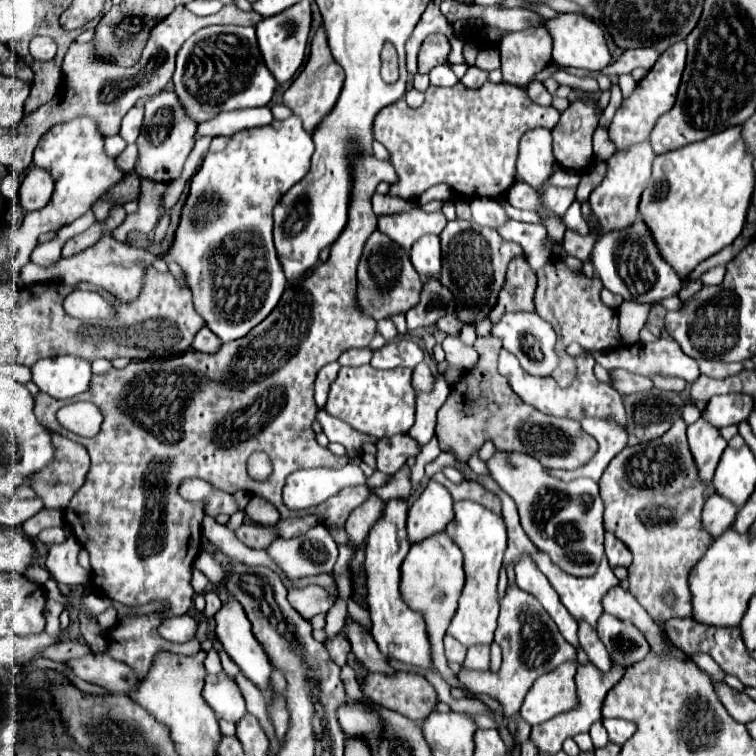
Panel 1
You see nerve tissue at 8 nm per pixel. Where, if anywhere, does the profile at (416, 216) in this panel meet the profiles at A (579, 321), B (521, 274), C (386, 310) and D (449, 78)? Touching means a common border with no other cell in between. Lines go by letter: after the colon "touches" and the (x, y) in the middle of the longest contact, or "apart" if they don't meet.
A: apart
B: apart
C: touches (392, 240)
D: apart

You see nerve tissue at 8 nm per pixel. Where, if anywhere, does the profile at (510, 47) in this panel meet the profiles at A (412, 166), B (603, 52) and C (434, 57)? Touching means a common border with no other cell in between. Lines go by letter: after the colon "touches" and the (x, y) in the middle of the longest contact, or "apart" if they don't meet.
A: touches (513, 84)
B: touches (552, 41)
C: apart

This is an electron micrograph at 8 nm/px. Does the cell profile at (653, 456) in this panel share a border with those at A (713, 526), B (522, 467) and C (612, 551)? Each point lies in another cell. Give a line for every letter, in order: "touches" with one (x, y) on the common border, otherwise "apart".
A: touches (701, 517)
B: touches (602, 505)
C: touches (623, 544)

